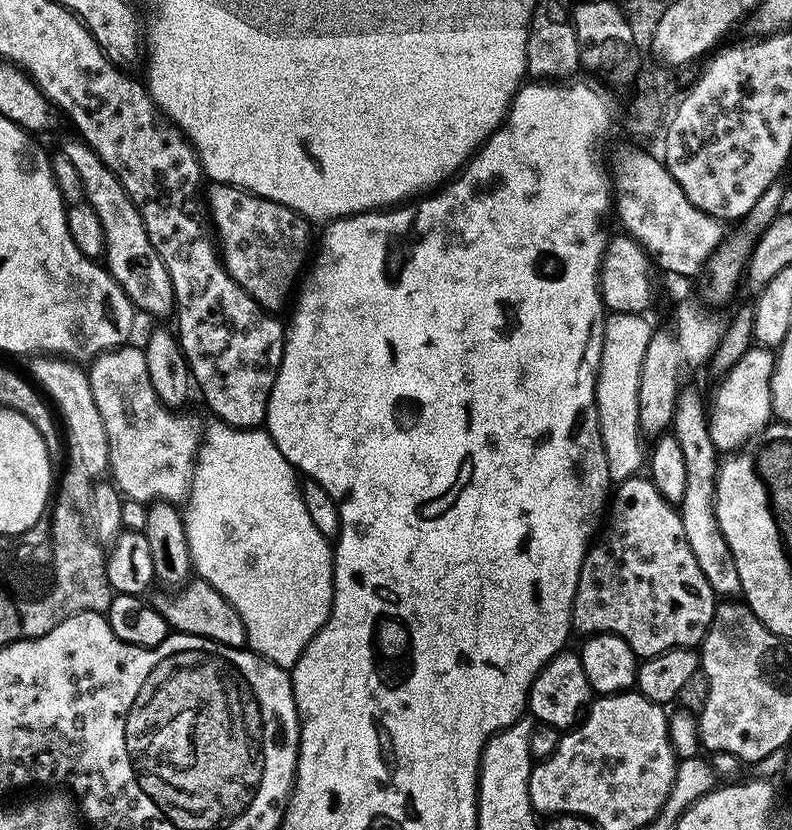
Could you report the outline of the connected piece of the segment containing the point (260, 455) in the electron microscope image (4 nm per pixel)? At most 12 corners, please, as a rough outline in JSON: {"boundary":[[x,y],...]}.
{"boundary":[[212,422],[182,512],[195,575],[295,668],[336,557],[267,431]]}

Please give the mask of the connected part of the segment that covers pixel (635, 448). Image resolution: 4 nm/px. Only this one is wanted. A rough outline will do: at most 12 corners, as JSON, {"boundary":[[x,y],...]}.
{"boundary":[[643,315],[604,326],[596,405],[610,478],[639,477]]}

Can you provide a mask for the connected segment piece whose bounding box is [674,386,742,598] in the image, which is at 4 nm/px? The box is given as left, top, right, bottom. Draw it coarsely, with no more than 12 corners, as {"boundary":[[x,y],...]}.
{"boundary":[[680,389],[674,435],[686,454],[682,515],[717,597],[739,597],[716,521],[718,453],[704,396]]}

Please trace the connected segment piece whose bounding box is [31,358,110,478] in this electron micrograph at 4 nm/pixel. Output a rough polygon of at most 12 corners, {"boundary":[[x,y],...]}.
{"boundary":[[40,358],[31,375],[62,421],[67,451],[110,472],[106,422],[79,363]]}

